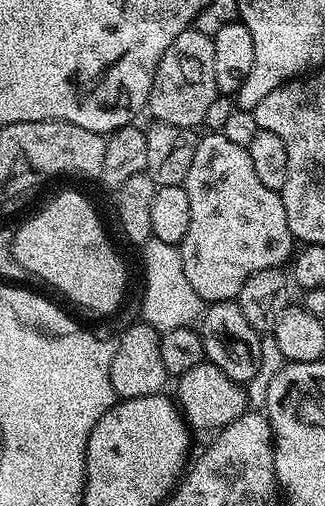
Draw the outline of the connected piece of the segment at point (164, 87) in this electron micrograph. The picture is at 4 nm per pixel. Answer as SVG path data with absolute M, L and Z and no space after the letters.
M190 26L183 34L179 34L179 38L175 38L175 42L171 42L171 46L167 46L155 70L155 78L151 82L149 91L148 115L153 115L152 119L158 124L170 124L197 130L204 125L207 110L210 109L211 102L215 102L218 94L215 82L215 46L212 35L208 32L199 32L196 27Z

